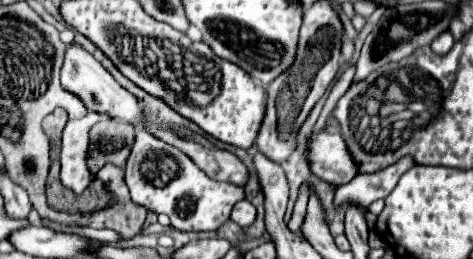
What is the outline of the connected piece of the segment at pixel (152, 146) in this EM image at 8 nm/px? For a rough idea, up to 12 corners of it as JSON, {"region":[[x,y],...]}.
{"region":[[136,132],[122,170],[132,202],[180,232],[230,220],[242,186]]}

